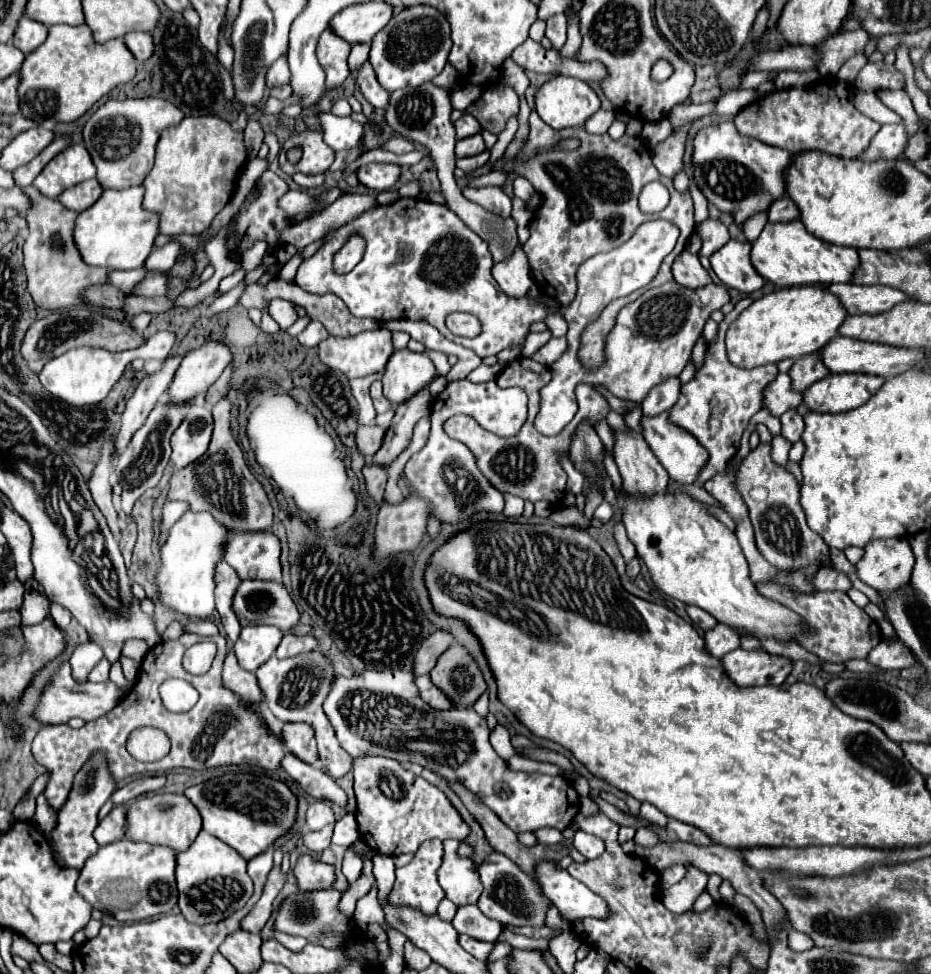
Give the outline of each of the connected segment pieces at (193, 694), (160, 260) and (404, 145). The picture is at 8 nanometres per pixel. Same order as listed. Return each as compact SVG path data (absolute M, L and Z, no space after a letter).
M168 679L160 687L160 697L166 705L166 709L180 713L188 711L198 701L198 691L184 679Z
M170 241L168 245L160 247L160 249L154 249L150 253L150 257L146 259L146 271L152 271L152 273L166 273L174 267L176 263L176 255L178 255L178 249L180 249L180 243L176 241Z
M394 137L394 139L390 139L382 149L388 149L388 151L392 151L392 153L396 153L396 155L404 155L404 153L414 151L414 143L406 141L404 137Z

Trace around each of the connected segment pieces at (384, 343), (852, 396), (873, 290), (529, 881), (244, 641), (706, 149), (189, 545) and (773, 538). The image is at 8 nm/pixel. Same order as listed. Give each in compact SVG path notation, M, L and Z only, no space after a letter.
M378 327L378 329L372 329L372 331L362 331L362 333L354 335L354 337L328 337L318 347L320 361L324 365L328 365L330 369L342 371L350 379L380 373L385 368L393 351L392 334L386 327Z
M844 373L828 375L802 393L802 401L810 411L840 413L866 403L884 379L877 375Z
M834 283L828 287L832 295L840 299L850 315L880 315L890 311L894 305L908 301L910 297L894 287L884 285L848 285Z
M492 853L482 865L480 865L480 881L484 885L484 891L478 899L478 909L490 917L500 921L502 925L512 927L544 927L546 925L546 913L552 907L552 901L542 893L542 885L530 877L528 873L522 873L514 861L510 861L502 853Z
M268 625L244 627L238 641L234 643L234 653L238 657L240 667L246 671L256 671L274 655L282 637L284 633L280 629Z
M720 121L702 127L694 137L692 183L704 193L708 203L734 215L736 223L742 225L744 219L758 211L766 211L772 201L786 193L782 171L788 163L788 151L764 145L752 137L742 137L738 129L734 129L734 121Z
M184 513L172 527L168 541L162 547L162 561L156 575L160 587L158 601L178 613L194 617L210 617L216 609L216 565L222 561L222 549L230 531L224 525L218 525L210 513Z
M758 445L742 461L736 473L736 489L750 511L756 535L756 547L768 563L784 569L784 567L806 567L810 563L826 565L830 561L828 545L806 523L806 513L798 501L800 493L798 483L786 469L772 463L770 445Z

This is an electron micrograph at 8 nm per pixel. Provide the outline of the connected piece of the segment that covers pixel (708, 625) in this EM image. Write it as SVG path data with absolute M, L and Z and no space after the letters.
M694 605L686 607L686 611L688 611L690 619L692 619L692 621L702 629L702 631L710 631L710 629L714 629L714 625L718 623L710 613L706 613L704 609L696 609Z

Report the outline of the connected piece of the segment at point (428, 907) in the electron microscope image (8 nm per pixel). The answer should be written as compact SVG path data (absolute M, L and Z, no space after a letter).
M440 839L424 841L416 851L414 859L408 865L396 869L396 883L390 893L390 901L394 901L394 905L410 905L412 909L422 909L422 913L436 913L440 901L446 897L442 887L438 885L438 869L442 865L442 853L444 845Z

